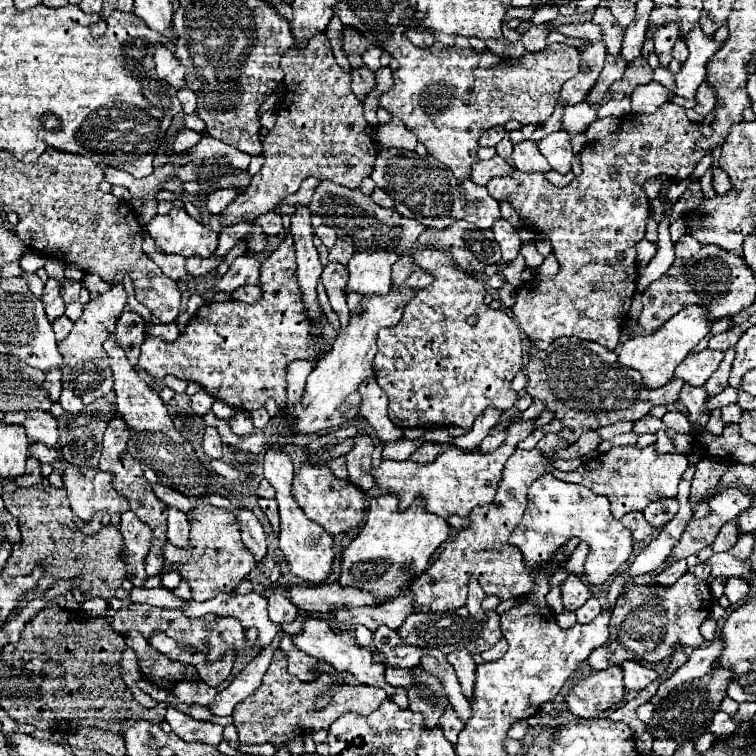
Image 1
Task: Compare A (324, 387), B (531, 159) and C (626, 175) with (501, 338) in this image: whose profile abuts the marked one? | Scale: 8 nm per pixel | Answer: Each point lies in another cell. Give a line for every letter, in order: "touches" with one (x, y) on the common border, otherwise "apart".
A: touches (388, 326)
B: apart
C: touches (516, 323)

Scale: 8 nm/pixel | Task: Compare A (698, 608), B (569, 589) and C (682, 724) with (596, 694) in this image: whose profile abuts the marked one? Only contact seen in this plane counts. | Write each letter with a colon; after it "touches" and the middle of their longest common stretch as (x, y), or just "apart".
A: touches (607, 667)
B: apart
C: apart

